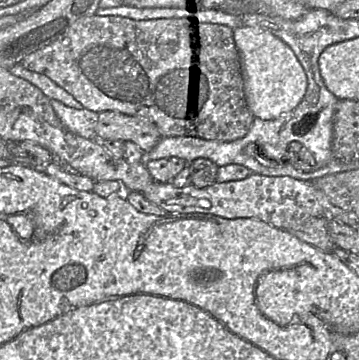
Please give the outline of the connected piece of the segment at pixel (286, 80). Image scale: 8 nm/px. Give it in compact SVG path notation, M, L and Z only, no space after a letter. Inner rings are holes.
M245 26L235 29L234 41L242 65L245 100L255 119L275 120L295 110L306 93L307 77L291 48L265 29Z

